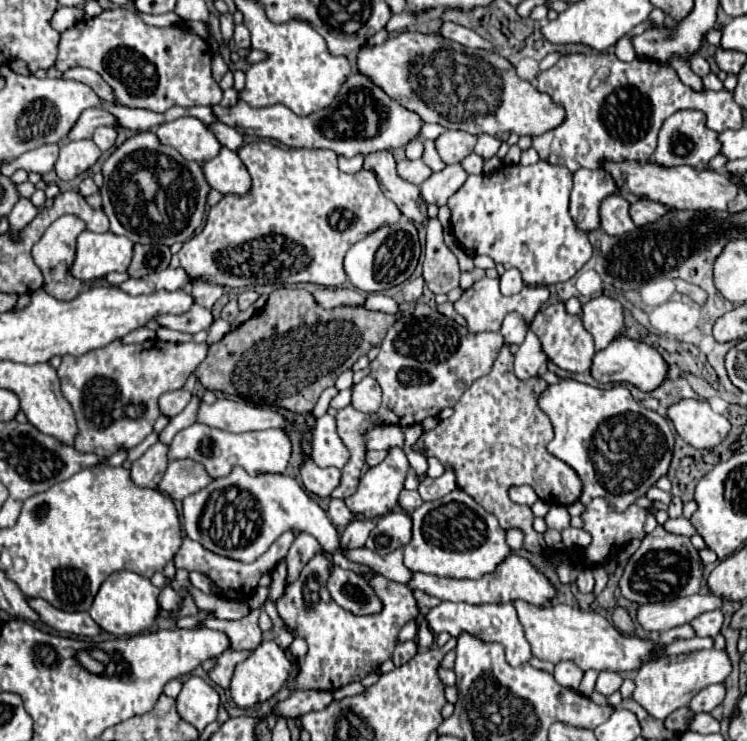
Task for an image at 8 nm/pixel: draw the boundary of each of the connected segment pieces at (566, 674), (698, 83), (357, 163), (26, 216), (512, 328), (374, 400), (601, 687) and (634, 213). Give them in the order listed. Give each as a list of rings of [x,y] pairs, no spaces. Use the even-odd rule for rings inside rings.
[[[561,661],[555,665],[555,671],[553,671],[553,677],[559,685],[563,687],[569,687],[569,689],[577,689],[579,683],[581,683],[581,677],[583,677],[583,671],[571,663],[571,661]]]
[[[673,59],[673,61],[671,61],[671,67],[677,71],[679,79],[681,79],[687,87],[691,87],[693,91],[703,91],[703,89],[705,89],[701,77],[695,75],[687,63],[681,63],[681,59]]]
[[[355,155],[355,157],[351,157],[351,159],[339,157],[339,169],[341,169],[343,173],[357,173],[357,171],[363,169],[363,157],[361,157],[361,155]]]
[[[19,199],[19,203],[13,207],[11,215],[7,217],[9,219],[9,235],[13,241],[19,239],[19,231],[33,221],[33,217],[39,213],[39,209],[29,201],[29,199]]]
[[[509,313],[505,317],[505,321],[503,321],[501,335],[505,337],[505,343],[521,345],[525,335],[527,335],[527,329],[529,329],[529,325],[527,325],[527,321],[519,313]]]
[[[365,377],[359,385],[353,387],[353,403],[357,411],[373,413],[381,405],[381,387],[373,377]]]
[[[603,671],[603,673],[599,673],[599,677],[597,677],[595,689],[597,689],[601,695],[609,697],[611,693],[615,693],[615,691],[621,687],[621,683],[623,683],[623,677],[621,677],[619,673]]]
[[[641,199],[641,201],[637,201],[637,203],[633,203],[629,207],[629,217],[633,219],[633,223],[637,227],[641,227],[641,225],[647,225],[647,223],[659,219],[667,211],[669,211],[669,207],[665,207],[661,203],[653,203],[649,199]]]

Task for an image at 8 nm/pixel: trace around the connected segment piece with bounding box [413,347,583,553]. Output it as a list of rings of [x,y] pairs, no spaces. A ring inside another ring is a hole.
[[[503,347],[491,373],[477,379],[463,393],[455,405],[455,413],[439,421],[435,429],[423,431],[413,443],[415,453],[437,457],[445,467],[451,467],[457,477],[457,487],[471,495],[485,511],[493,513],[501,527],[521,527],[525,531],[525,549],[531,553],[541,553],[545,539],[531,527],[531,509],[507,497],[509,487],[531,485],[539,499],[549,505],[571,505],[583,493],[579,475],[545,449],[553,439],[549,417],[537,407],[537,397],[545,387],[547,383],[539,377],[527,381],[517,379],[513,373],[513,355]]]

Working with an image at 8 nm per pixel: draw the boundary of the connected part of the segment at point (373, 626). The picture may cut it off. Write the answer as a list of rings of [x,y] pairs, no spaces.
[[[323,551],[315,553],[311,561],[303,567],[297,583],[291,583],[283,597],[277,601],[279,617],[285,623],[293,623],[293,627],[301,627],[301,635],[309,645],[309,653],[299,659],[299,675],[289,679],[287,687],[291,689],[319,689],[319,691],[335,691],[353,681],[361,681],[365,675],[379,669],[379,665],[391,659],[397,635],[401,627],[417,619],[419,611],[415,605],[415,597],[409,587],[387,581],[381,575],[375,575],[369,583],[377,595],[381,595],[383,611],[369,617],[349,615],[343,607],[333,603],[327,591],[327,579],[331,575],[333,563],[325,557]]]

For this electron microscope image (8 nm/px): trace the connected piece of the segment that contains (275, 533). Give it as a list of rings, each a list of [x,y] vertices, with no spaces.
[[[235,467],[227,477],[211,481],[205,489],[183,501],[183,527],[187,537],[199,541],[205,549],[243,563],[263,555],[287,529],[311,533],[327,553],[339,549],[339,533],[331,519],[293,477],[249,475],[241,467]]]

